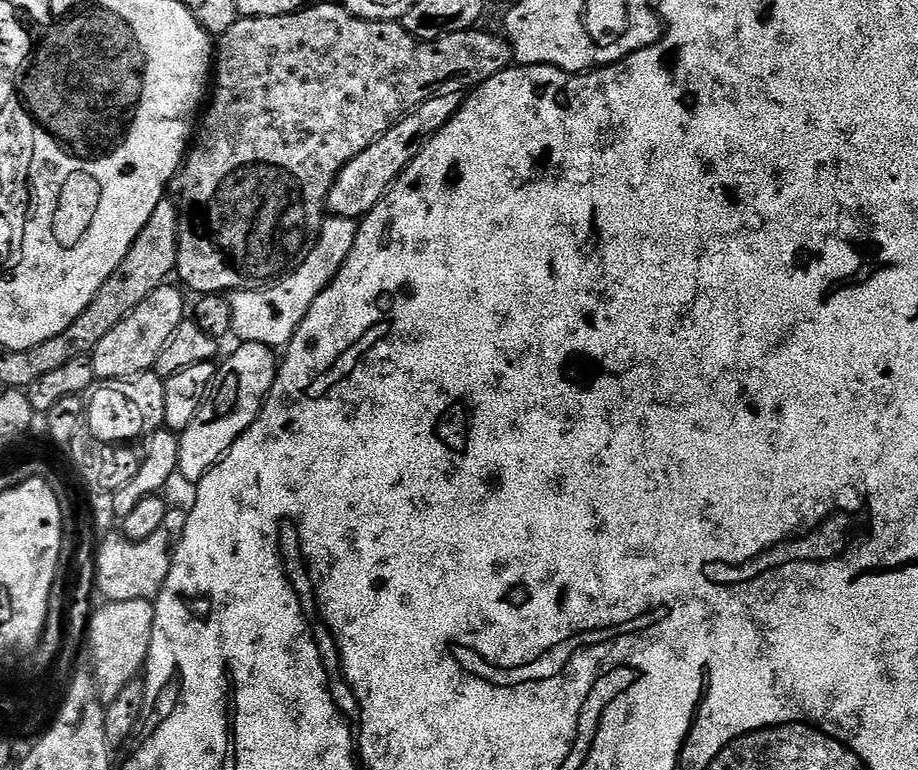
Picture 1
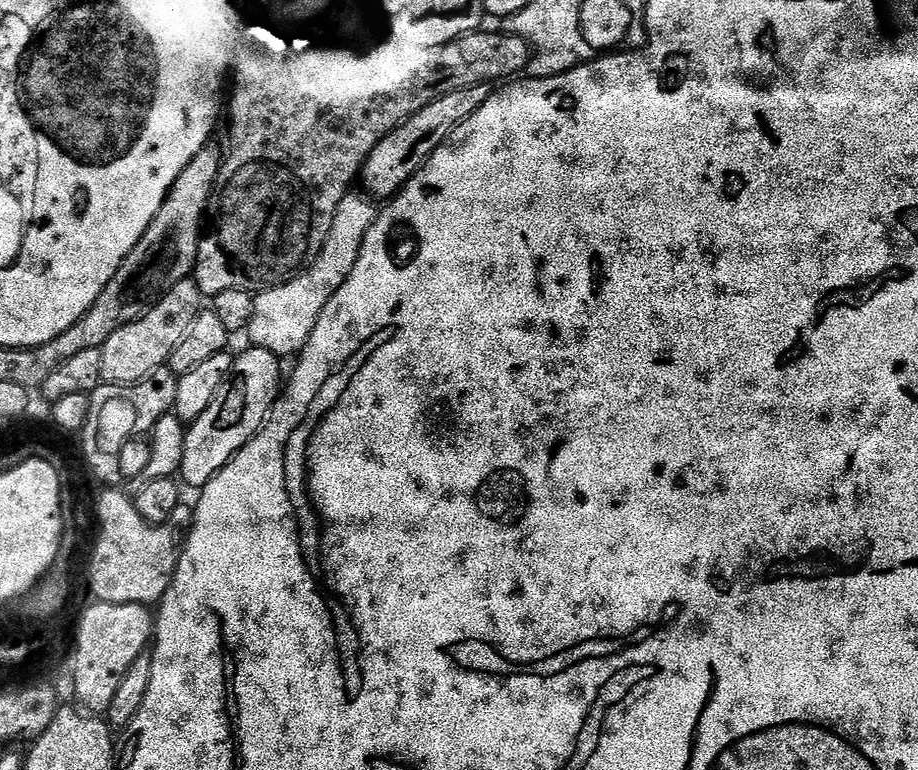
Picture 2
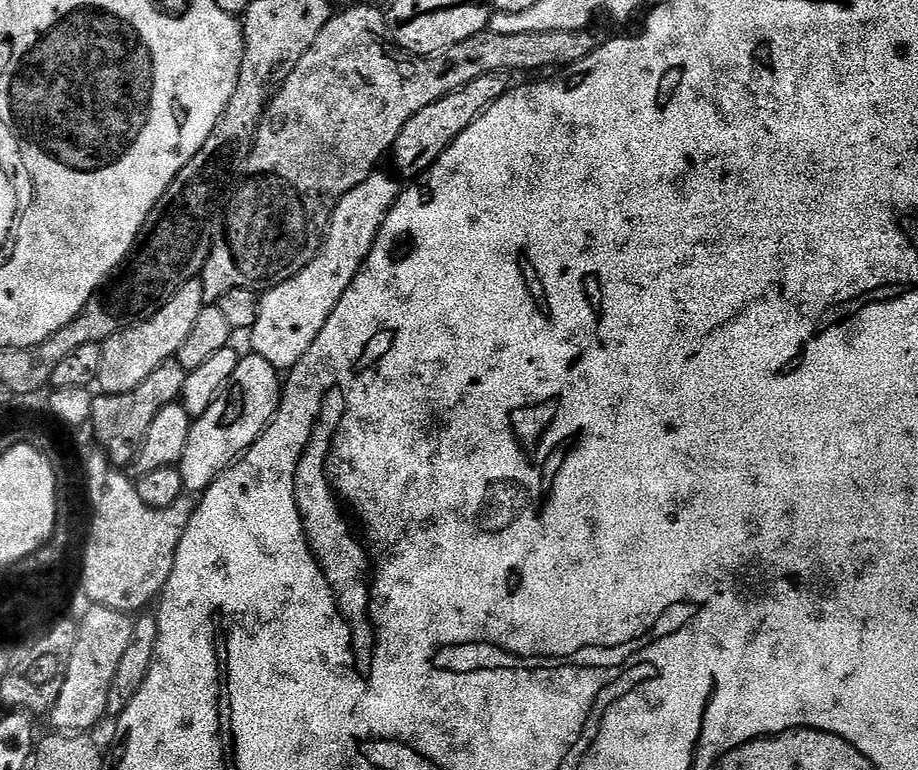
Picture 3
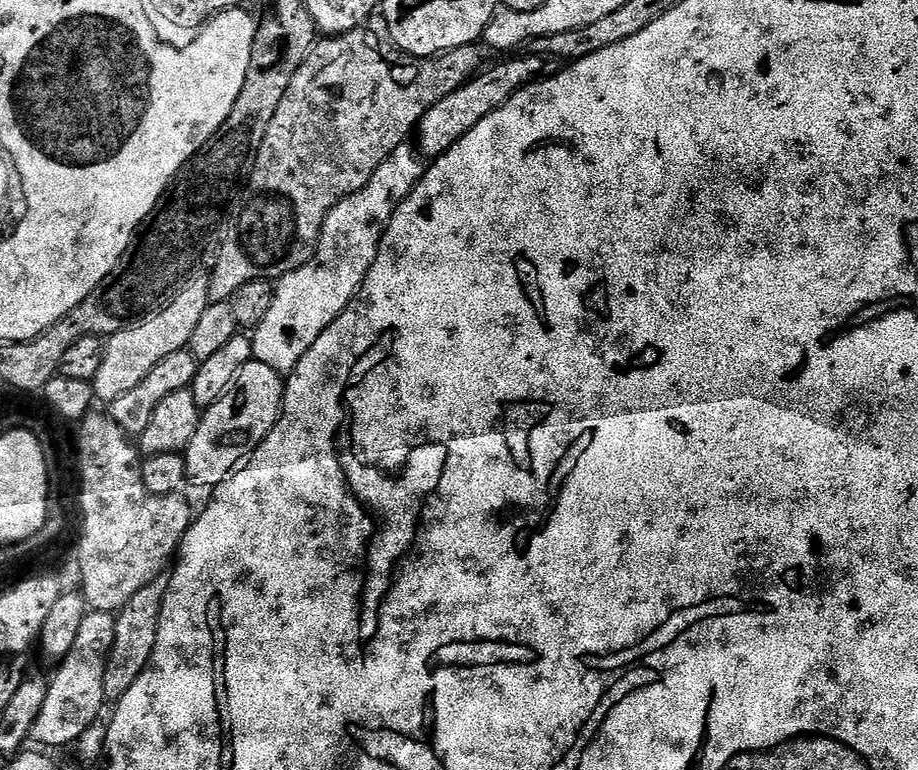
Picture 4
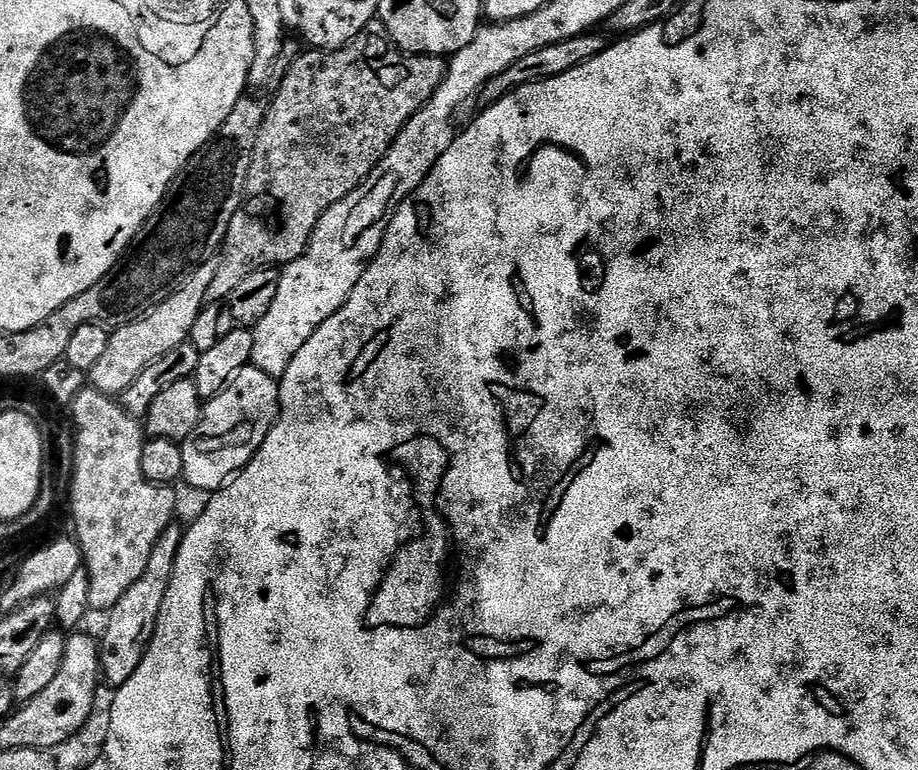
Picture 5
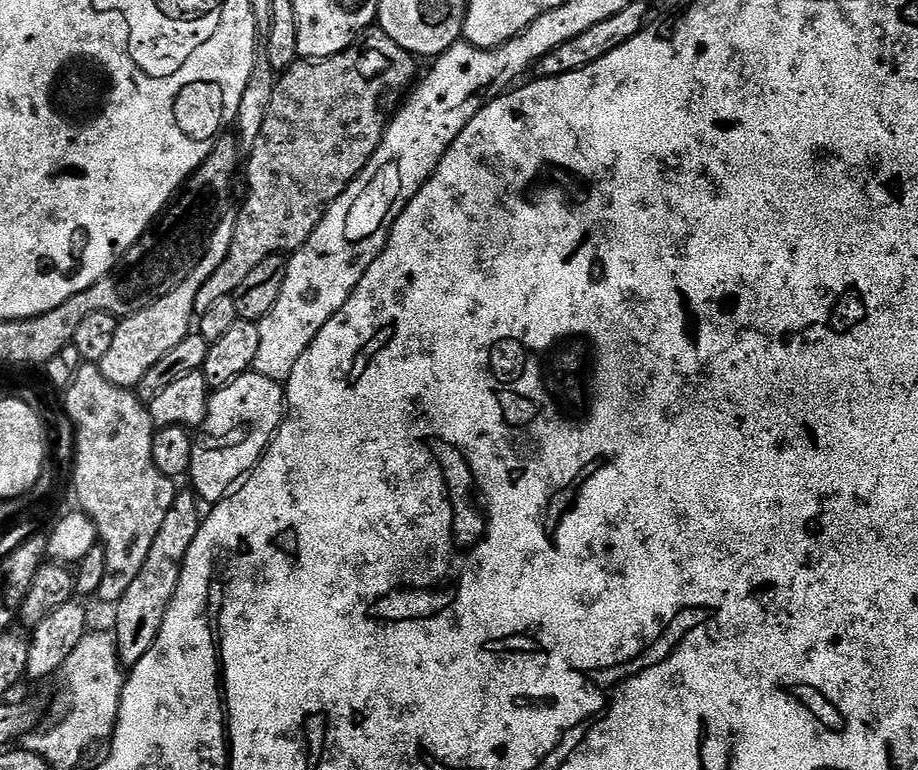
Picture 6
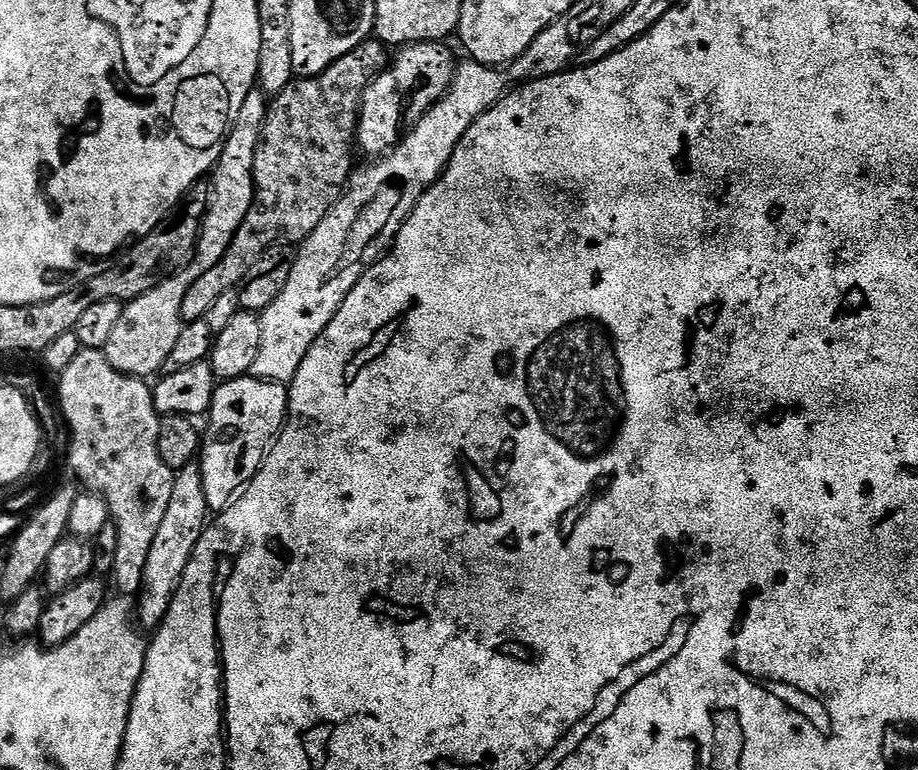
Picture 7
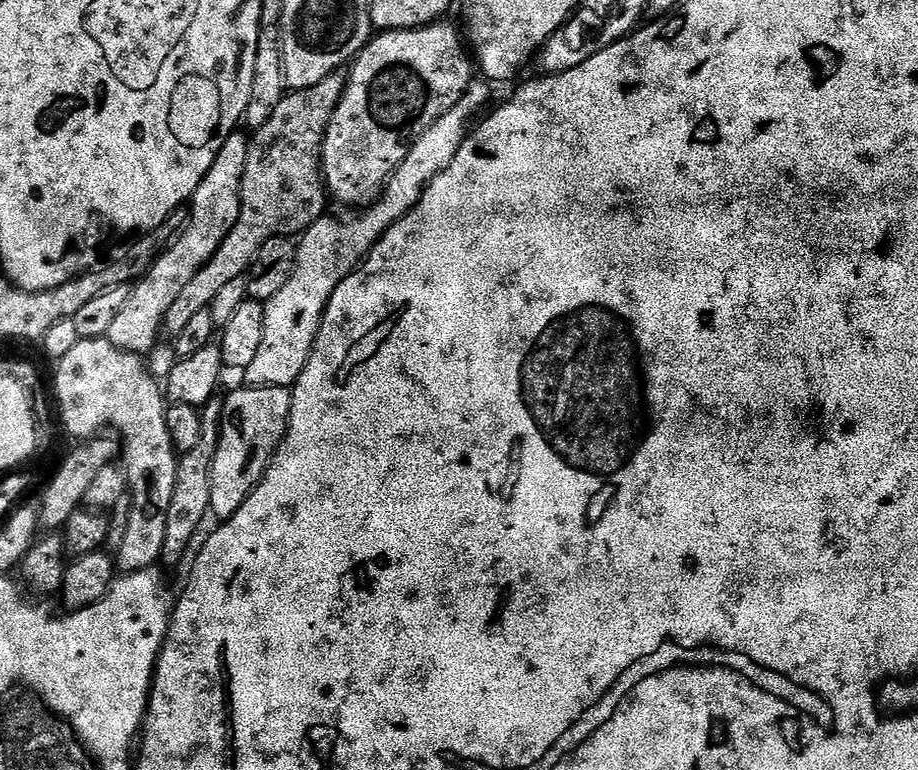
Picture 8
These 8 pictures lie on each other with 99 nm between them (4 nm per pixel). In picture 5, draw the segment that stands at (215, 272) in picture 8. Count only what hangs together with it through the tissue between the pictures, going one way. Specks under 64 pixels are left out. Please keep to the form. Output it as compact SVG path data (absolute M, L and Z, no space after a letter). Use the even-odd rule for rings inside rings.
M365 30L358 33L349 44L344 44L340 48L331 50L307 50L308 52L302 53L289 66L288 73L285 74L284 81L281 82L280 89L276 92L276 97L273 98L272 104L270 100L264 113L264 121L260 127L258 142L254 146L254 158L250 162L250 174L248 175L246 190L244 191L244 203L241 204L240 209L234 214L234 218L228 227L223 249L218 256L220 269L218 270L218 274L214 274L214 278L210 282L210 290L206 290L207 303L225 303L228 295L249 274L254 274L254 270L276 268L277 266L283 266L297 260L307 250L308 243L312 237L312 231L318 226L322 214L326 214L326 210L330 210L330 206L342 202L342 198L346 198L346 194L353 192L371 174L376 163L391 150L392 143L396 141L398 134L406 126L406 122L410 122L410 118L414 118L414 114L436 93L438 86L444 81L444 73L446 71L445 57L417 56L415 54L401 52L388 39L387 35L381 34L379 31L377 31L378 33L372 31Z

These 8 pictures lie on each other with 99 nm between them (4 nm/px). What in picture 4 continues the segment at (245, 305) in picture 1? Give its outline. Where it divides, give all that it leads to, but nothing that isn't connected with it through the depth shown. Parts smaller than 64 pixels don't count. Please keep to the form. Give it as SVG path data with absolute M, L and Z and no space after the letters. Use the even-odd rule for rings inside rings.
M408 142L400 144L398 150L390 153L382 162L382 166L374 170L370 182L366 182L362 190L350 194L345 200L339 200L333 206L320 231L315 257L308 263L298 266L298 270L281 276L275 281L270 310L266 310L266 318L262 318L262 322L250 336L254 360L270 366L270 370L281 374L294 371L298 362L302 362L302 354L306 354L306 350L310 350L310 346L318 342L318 334L322 334L322 330L326 330L330 322L340 317L342 310L346 310L346 306L356 297L356 293L360 291L360 285L363 284L378 254L380 235L386 230L390 218L396 212L396 207L407 198L419 180L424 177L425 165L417 149L413 145L411 148L410 145L411 143Z

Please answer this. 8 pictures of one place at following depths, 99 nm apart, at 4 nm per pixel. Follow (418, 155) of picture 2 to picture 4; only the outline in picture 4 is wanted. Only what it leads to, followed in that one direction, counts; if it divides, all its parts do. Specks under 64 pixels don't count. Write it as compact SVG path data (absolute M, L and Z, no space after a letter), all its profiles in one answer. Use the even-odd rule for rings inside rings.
M531 54L520 56L517 60L508 59L512 58L501 59L504 61L494 65L493 68L485 67L471 80L467 80L461 88L454 90L454 94L446 94L442 102L430 106L430 110L424 112L418 125L418 136L420 132L418 152L421 157L435 158L446 154L446 150L450 150L454 142L470 134L470 130L474 130L474 126L478 126L478 122L482 122L486 114L498 110L498 106L506 103L515 92L522 90L528 84L555 76L562 67L561 61Z

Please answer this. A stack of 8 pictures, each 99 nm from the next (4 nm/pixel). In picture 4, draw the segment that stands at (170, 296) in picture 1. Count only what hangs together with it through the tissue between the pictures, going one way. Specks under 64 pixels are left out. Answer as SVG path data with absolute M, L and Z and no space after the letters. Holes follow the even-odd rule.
M197 274L165 308L159 308L154 315L136 324L129 324L118 330L118 334L107 337L104 340L102 366L91 381L97 401L111 402L122 398L122 394L134 390L134 386L138 386L138 382L142 382L142 378L146 378L146 374L150 374L150 370L162 362L162 358L185 351L198 327L198 321L202 319L202 310L208 306L208 276Z

